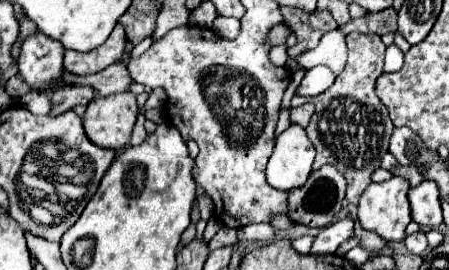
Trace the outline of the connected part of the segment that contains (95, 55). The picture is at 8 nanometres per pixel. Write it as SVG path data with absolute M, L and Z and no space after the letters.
M116 25L116 29L110 33L104 45L96 47L88 53L78 51L66 51L64 53L64 71L70 71L74 75L94 75L108 65L120 61L124 53L124 27Z

